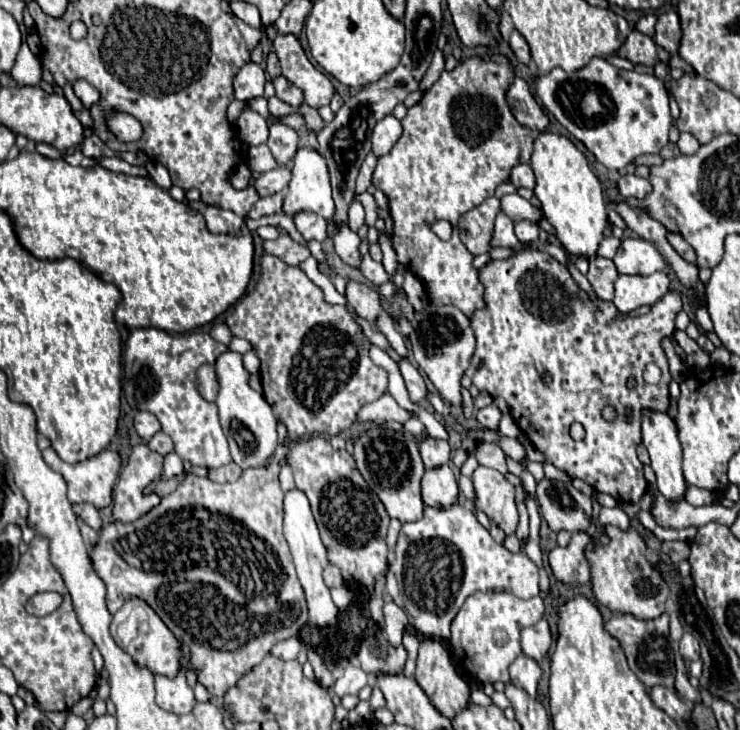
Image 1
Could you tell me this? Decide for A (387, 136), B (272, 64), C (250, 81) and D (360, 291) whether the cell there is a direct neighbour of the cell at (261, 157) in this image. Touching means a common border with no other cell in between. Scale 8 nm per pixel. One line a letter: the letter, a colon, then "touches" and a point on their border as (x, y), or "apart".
A: apart
B: apart
C: apart
D: apart

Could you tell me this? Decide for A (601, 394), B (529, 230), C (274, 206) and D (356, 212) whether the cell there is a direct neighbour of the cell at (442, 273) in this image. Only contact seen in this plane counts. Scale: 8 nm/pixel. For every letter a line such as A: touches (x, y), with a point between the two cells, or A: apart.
A: touches (484, 294)
B: apart
C: apart
D: apart

